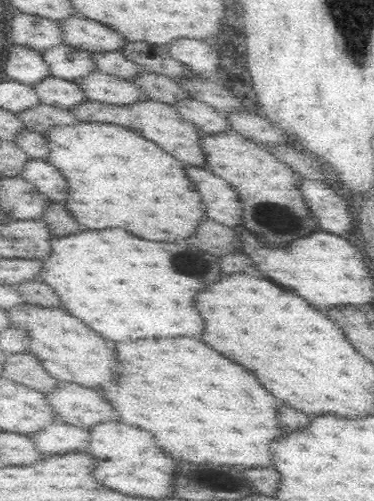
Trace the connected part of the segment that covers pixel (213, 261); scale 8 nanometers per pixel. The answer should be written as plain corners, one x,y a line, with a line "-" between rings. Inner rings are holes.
89,230
89,234
85,232
75,238
73,235
57,236
52,245
52,255
43,260
42,280
61,295
68,312
83,318
99,334
123,342
177,336
203,338
207,326
205,318
197,310
195,296
225,276
221,270
220,257
197,250
193,244
185,244
181,254
181,246
177,244
145,242
125,230

